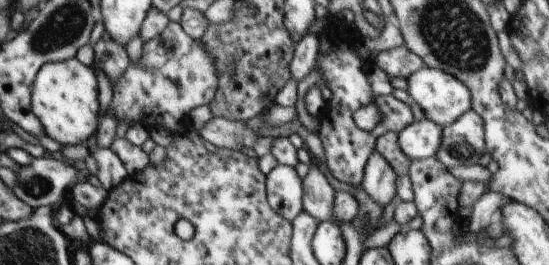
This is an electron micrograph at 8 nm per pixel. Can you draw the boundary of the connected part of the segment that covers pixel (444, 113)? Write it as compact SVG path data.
M424 67L406 80L408 82L407 90L409 96L412 96L413 105L420 105L425 117L437 125L446 127L456 121L464 112L472 109L470 90L457 77L443 69Z

